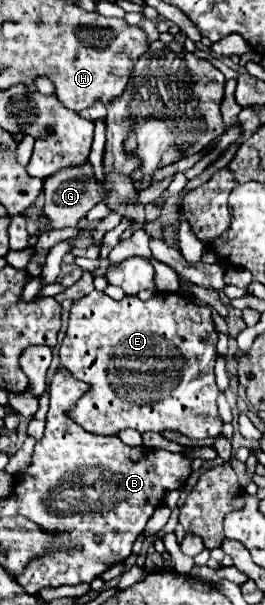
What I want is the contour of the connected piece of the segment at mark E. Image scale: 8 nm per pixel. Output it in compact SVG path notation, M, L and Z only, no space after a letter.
M93 290L81 300L75 300L69 314L67 334L59 352L61 366L91 386L71 410L71 418L75 418L79 426L93 434L119 434L125 428L133 428L141 434L147 430L177 430L191 440L221 434L223 420L217 412L217 396L221 392L213 374L217 332L211 310L205 304L191 302L175 292L157 292L151 300L141 302L137 296L113 300L105 292Z

